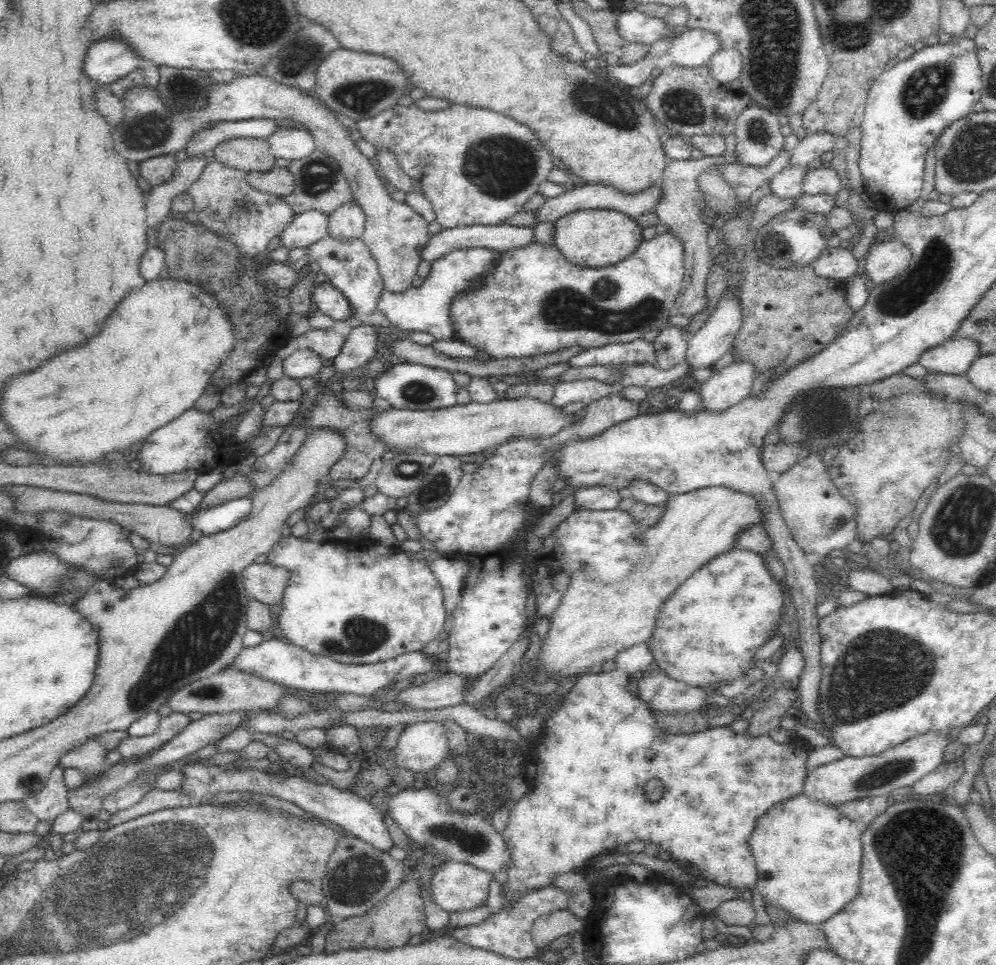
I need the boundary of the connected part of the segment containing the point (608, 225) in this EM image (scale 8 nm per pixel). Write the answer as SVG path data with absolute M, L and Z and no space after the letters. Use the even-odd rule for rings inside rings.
M586 209L565 214L554 221L553 246L571 264L586 268L608 268L632 254L640 243L642 227L633 217L614 209Z

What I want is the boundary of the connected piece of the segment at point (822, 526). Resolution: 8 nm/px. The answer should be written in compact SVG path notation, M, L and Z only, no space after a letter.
M808 451L800 460L793 464L786 472L773 476L773 489L778 499L781 513L790 533L804 553L817 554L826 558L831 551L846 550L848 544L857 538L856 517L854 507L844 498L838 488L832 483L824 463L820 460L820 453Z

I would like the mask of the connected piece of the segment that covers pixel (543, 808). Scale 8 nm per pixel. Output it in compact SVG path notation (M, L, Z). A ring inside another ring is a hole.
M647 641L627 649L624 648L622 652L614 656L612 669L603 670L601 673L588 672L578 675L576 684L568 694L563 696L562 701L557 705L552 702L543 711L545 725L541 729L541 734L537 734L534 738L535 741L532 741L530 744L530 749L525 754L526 763L522 770L530 789L525 795L514 801L514 806L512 806L512 811L510 812L510 821L501 833L502 837L504 837L504 841L506 841L506 845L508 845L508 849L510 849L510 867L508 868L508 880L506 882L509 890L504 892L504 894L500 891L496 891L484 904L474 908L474 910L450 912L449 923L452 924L452 926L460 928L481 923L485 918L488 918L488 916L500 909L505 909L506 905L524 896L524 894L528 894L528 892L532 892L533 890L538 890L538 888L548 888L548 886L552 886L552 881L558 873L573 872L575 868L584 869L584 866L590 864L590 860L598 856L600 852L615 850L620 844L627 845L629 842L632 842L632 840L643 840L645 843L656 844L662 856L666 856L672 860L684 860L685 862L689 862L694 869L697 868L699 872L703 872L705 876L703 878L706 879L709 884L719 884L740 892L749 891L750 893L751 889L757 888L758 873L756 870L756 863L747 840L750 838L750 834L754 832L754 828L756 828L756 820L758 820L762 814L766 814L770 808L774 807L774 804L781 803L783 800L794 798L794 796L798 796L798 794L807 792L807 785L804 785L804 782L808 783L809 778L806 762L809 756L808 753L812 752L812 748L800 738L791 740L788 744L777 744L770 735L752 736L745 732L745 730L742 730L742 732L734 732L729 725L708 728L702 730L702 732L664 734L662 729L658 726L655 716L652 715L650 709L647 707L647 704L639 697L634 697L627 692L628 688L626 688L630 674L648 671L650 664L652 664L652 660L653 656L648 648ZM652 779L661 780L665 785L664 793L657 802L651 802L646 799L644 795L644 786Z

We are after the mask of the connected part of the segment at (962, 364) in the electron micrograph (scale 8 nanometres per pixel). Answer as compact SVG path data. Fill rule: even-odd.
M950 339L922 352L918 357L921 364L932 373L964 374L972 361L978 358L980 347L970 339Z

